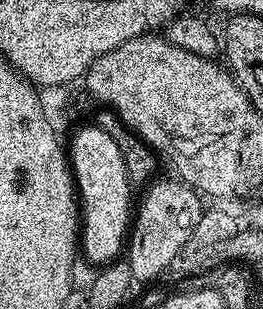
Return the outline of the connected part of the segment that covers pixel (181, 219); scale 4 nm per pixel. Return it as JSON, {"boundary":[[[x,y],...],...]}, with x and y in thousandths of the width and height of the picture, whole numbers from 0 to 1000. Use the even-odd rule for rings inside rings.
{"boundary":[[[605,576],[551,608],[555,634],[529,670],[521,660],[517,693],[487,748],[487,796],[471,812],[471,838],[494,854],[529,919],[570,916],[650,874],[673,822],[730,767],[734,744],[757,728],[776,686],[776,644],[757,621],[673,576],[643,576]]]}

